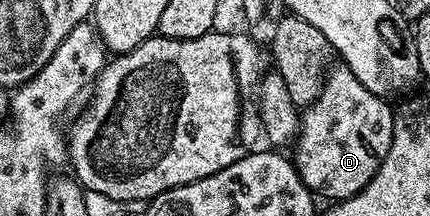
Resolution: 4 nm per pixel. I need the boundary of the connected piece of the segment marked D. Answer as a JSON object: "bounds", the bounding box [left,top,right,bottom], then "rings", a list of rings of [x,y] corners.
{"bounds":[293,64,395,200],"rings":[[[344,64],[336,65],[328,69],[323,79],[323,91],[319,93],[317,100],[302,111],[299,133],[293,143],[295,171],[311,190],[312,195],[320,199],[331,198],[327,200],[351,198],[357,191],[363,190],[365,184],[369,184],[369,180],[373,180],[377,168],[383,163],[385,152],[389,152],[395,123],[393,106],[388,99],[379,98],[373,92],[369,92]]]}

